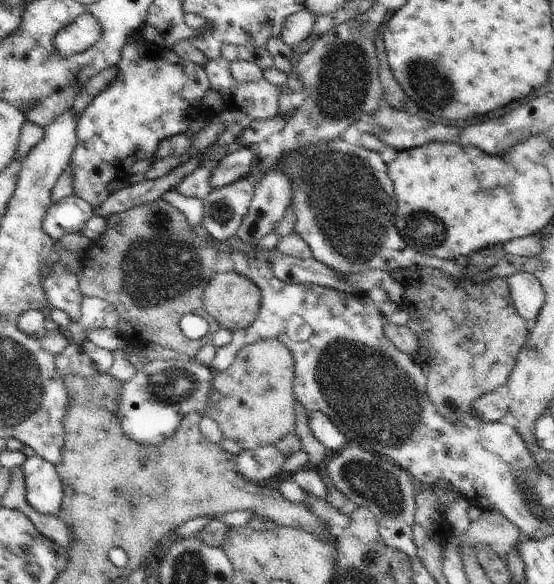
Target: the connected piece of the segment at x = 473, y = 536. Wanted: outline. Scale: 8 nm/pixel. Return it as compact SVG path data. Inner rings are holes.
M484 510L478 521L472 522L458 541L463 548L489 546L507 564L510 551L521 538L520 529L502 513Z

